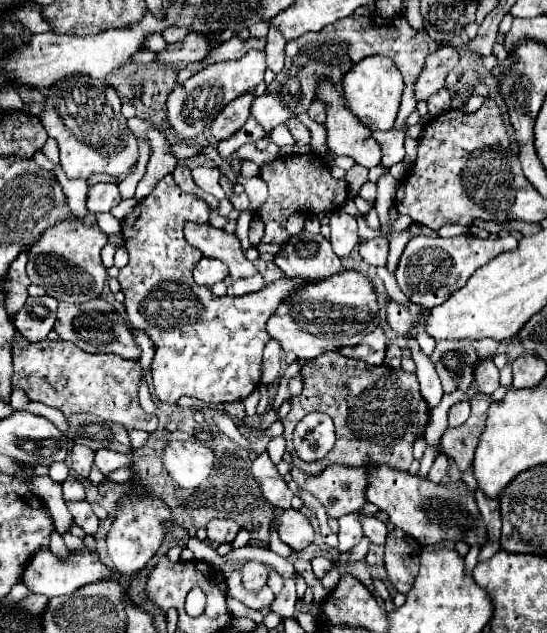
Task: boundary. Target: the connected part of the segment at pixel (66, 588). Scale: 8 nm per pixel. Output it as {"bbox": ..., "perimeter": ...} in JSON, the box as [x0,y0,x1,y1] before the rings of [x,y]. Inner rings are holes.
{"bbox":[20,548,116,598],"perimeter":[[[40,548],[28,562],[26,568],[20,576],[20,582],[26,584],[26,588],[34,594],[44,594],[48,598],[54,596],[70,596],[78,588],[92,584],[92,582],[106,582],[106,580],[116,580],[112,568],[104,566],[98,556],[94,556],[88,548],[82,552],[68,552],[68,560],[60,560],[56,554],[52,554],[50,548]]]}

